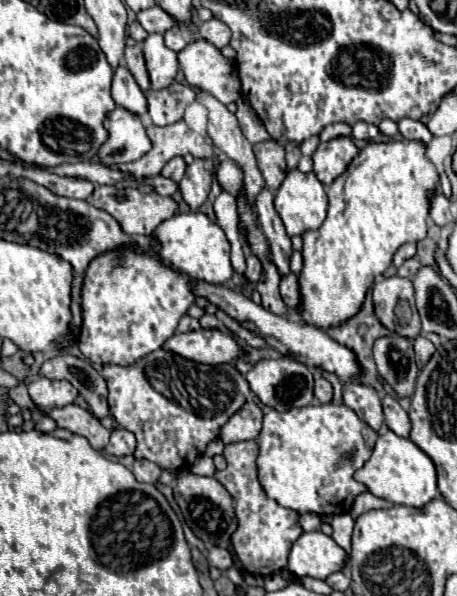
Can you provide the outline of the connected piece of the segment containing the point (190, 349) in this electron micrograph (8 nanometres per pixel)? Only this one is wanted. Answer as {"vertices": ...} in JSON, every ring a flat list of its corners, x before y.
{"vertices":[[194,330,194,332,176,332,166,344,170,352,180,354,188,360,200,364,232,364,244,356,244,348,236,342,230,332,222,330]]}

